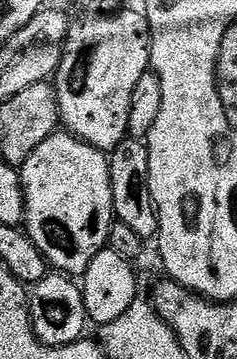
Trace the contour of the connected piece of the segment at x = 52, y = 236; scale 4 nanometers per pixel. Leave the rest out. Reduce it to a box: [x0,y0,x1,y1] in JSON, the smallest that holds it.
[20,133,116,277]

